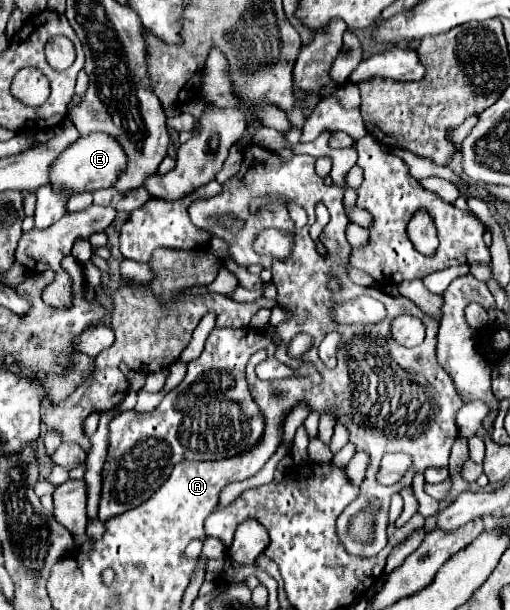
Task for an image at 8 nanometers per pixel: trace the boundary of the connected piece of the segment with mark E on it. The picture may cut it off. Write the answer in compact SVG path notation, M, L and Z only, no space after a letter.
M92 133L88 137L80 137L74 141L52 165L50 169L50 185L54 189L62 189L66 193L80 193L80 191L96 191L106 189L110 185L116 185L116 179L126 167L128 157L124 155L124 149L120 149L120 143L112 139L108 133Z

